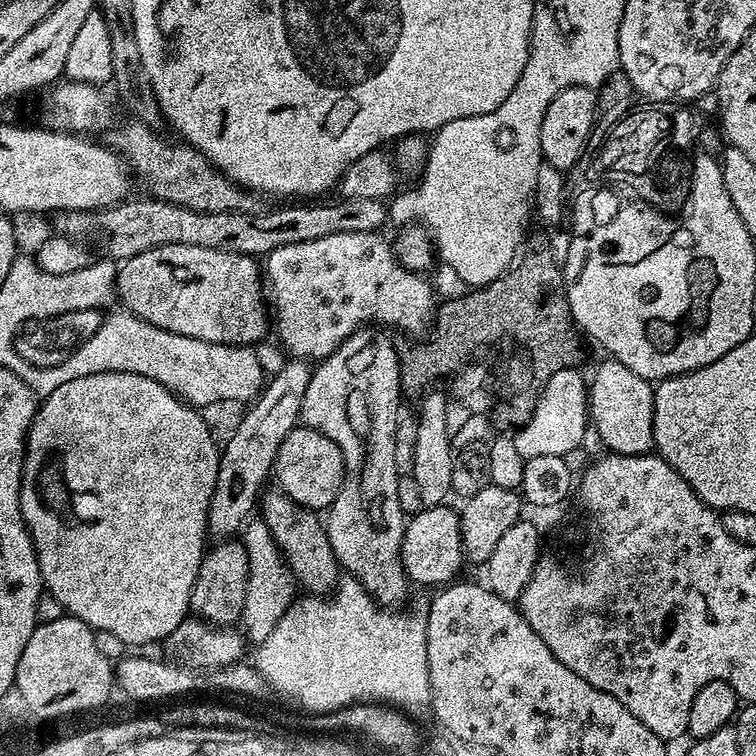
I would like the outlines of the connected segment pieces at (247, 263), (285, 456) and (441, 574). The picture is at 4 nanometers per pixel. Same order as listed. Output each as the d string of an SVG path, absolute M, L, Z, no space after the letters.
M171 244L170 246L158 246L154 250L146 250L137 256L131 256L129 260L119 265L116 273L116 296L121 300L123 307L133 312L138 318L158 326L162 330L170 330L179 336L186 338L198 338L202 342L214 342L215 344L239 344L241 346L259 345L259 340L270 332L270 312L266 307L266 285L262 279L262 268L257 257L246 254L234 254L226 250L210 250L206 246L182 246Z
M294 427L286 438L282 438L282 446L278 446L274 480L281 492L294 498L302 507L327 510L332 507L344 481L344 455L326 434L313 428Z
M434 504L419 509L416 517L409 519L404 526L404 537L400 547L400 561L409 581L416 584L436 584L444 586L455 581L460 567L465 567L464 547L460 514L457 509L447 508L445 504Z

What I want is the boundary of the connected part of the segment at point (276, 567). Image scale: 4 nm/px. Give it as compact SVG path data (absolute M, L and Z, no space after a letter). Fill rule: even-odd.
M252 518L245 523L242 529L242 543L250 564L250 578L246 582L246 602L239 623L244 624L243 635L251 643L253 640L253 645L259 646L266 634L270 634L270 630L278 624L278 618L282 618L282 614L286 614L293 600L297 599L298 585L292 571L284 563L280 547L274 542L264 520Z

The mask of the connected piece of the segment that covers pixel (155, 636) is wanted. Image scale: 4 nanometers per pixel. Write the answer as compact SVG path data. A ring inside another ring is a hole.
M103 372L102 374L86 374L82 378L74 378L70 382L62 382L58 390L39 401L36 417L28 427L28 435L24 441L24 465L20 479L20 509L24 524L33 542L37 554L38 570L50 573L52 564L64 564L64 573L60 580L64 585L55 589L58 602L62 602L65 613L76 616L86 622L89 628L97 633L109 632L116 640L124 644L152 644L163 642L190 612L190 594L194 590L194 578L198 578L198 566L206 551L208 536L208 507L214 494L214 486L218 482L218 466L221 449L212 441L212 432L208 424L200 416L195 407L168 392L158 382L146 378L142 374L129 372ZM128 520L152 520L152 544L148 540L128 540Z

